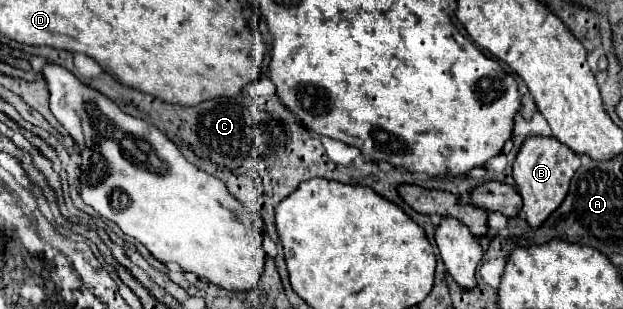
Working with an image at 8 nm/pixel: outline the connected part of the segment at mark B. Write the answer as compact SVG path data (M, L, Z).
M553 136L525 138L513 162L513 180L517 192L523 198L523 212L527 216L527 222L533 228L541 226L541 222L565 200L569 182L577 172L577 168L579 168L579 154L575 154L571 148L565 148L557 138Z

